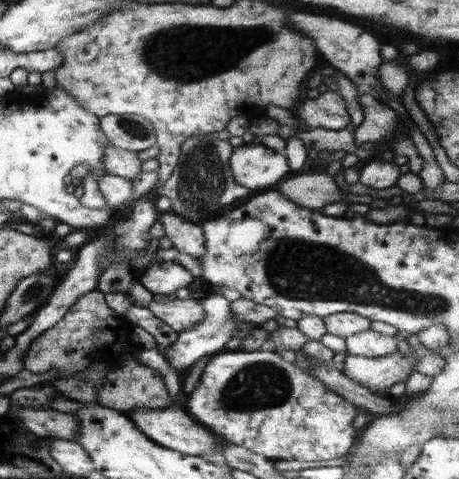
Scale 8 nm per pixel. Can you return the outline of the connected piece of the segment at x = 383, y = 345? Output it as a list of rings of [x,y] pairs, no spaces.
[[[367,330],[361,334],[353,334],[345,340],[346,354],[352,356],[363,356],[366,358],[381,358],[398,350],[396,338],[384,336]]]

